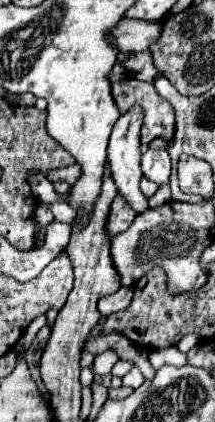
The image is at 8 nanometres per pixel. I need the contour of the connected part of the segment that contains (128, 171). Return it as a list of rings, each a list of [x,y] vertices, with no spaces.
[[[138,105],[130,107],[114,123],[110,143],[108,143],[108,161],[112,167],[112,179],[118,185],[118,193],[128,199],[128,205],[136,213],[142,213],[148,209],[148,199],[142,195],[142,191],[138,187],[138,183],[142,179],[142,169],[140,169],[140,127],[142,127],[142,119],[144,119],[142,107],[138,107]]]

